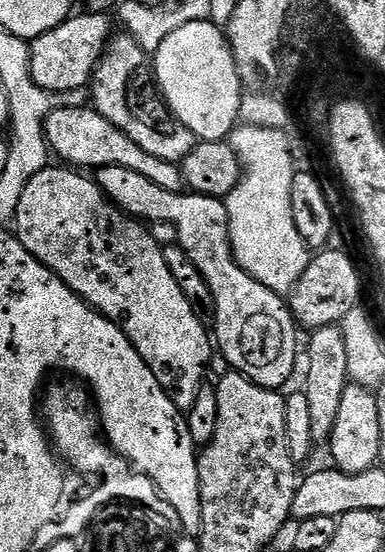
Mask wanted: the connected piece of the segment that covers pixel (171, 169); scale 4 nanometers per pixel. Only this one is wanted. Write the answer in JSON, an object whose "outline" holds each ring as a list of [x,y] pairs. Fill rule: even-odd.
{"outline":[[[86,106],[86,108],[55,107],[46,118],[46,142],[50,146],[51,153],[57,159],[58,156],[62,159],[59,161],[63,165],[73,166],[78,170],[88,170],[86,168],[91,168],[91,170],[123,168],[141,174],[143,178],[148,178],[148,182],[156,182],[156,186],[160,186],[160,190],[177,193],[183,191],[184,181],[182,179],[182,169],[179,165],[164,162],[160,158],[152,158],[152,154],[148,154],[148,150],[140,150],[140,146],[136,146],[136,142],[132,142],[132,138],[128,138],[126,134],[116,130],[116,126],[112,126],[112,122],[108,122],[108,118],[101,116],[92,106]]]}

